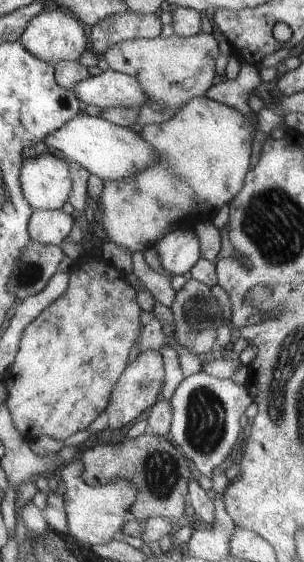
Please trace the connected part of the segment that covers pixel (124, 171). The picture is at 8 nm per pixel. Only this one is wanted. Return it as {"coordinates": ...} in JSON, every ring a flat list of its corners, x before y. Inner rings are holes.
{"coordinates":[[91,115,75,117,67,125,63,125,63,129,49,135,45,139,45,145,49,147,49,151,63,155,69,163,79,163,103,181,127,181,161,163,161,155,157,153,155,145,151,145,151,141,147,141,141,133,115,125,109,119]]}

